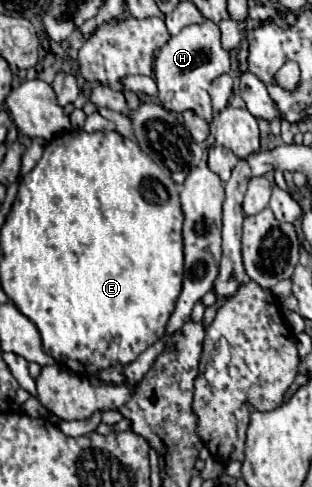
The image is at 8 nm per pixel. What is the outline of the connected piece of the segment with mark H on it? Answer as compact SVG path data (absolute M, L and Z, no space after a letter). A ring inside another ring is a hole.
M214 22L192 24L178 36L172 36L156 54L154 78L158 84L158 98L166 110L194 110L206 122L212 122L212 102L204 88L204 74L208 78L230 72L230 54L220 46L220 30Z

